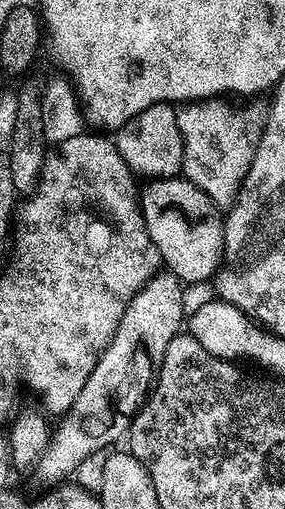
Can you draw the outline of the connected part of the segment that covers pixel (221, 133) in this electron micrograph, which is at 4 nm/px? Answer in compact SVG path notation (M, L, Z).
M199 100L188 102L177 107L178 127L184 140L184 164L182 174L196 188L200 188L219 208L228 208L236 200L242 187L244 176L248 176L248 168L252 164L252 156L256 156L258 141L262 135L263 119L254 110L234 113L225 106L222 100Z

